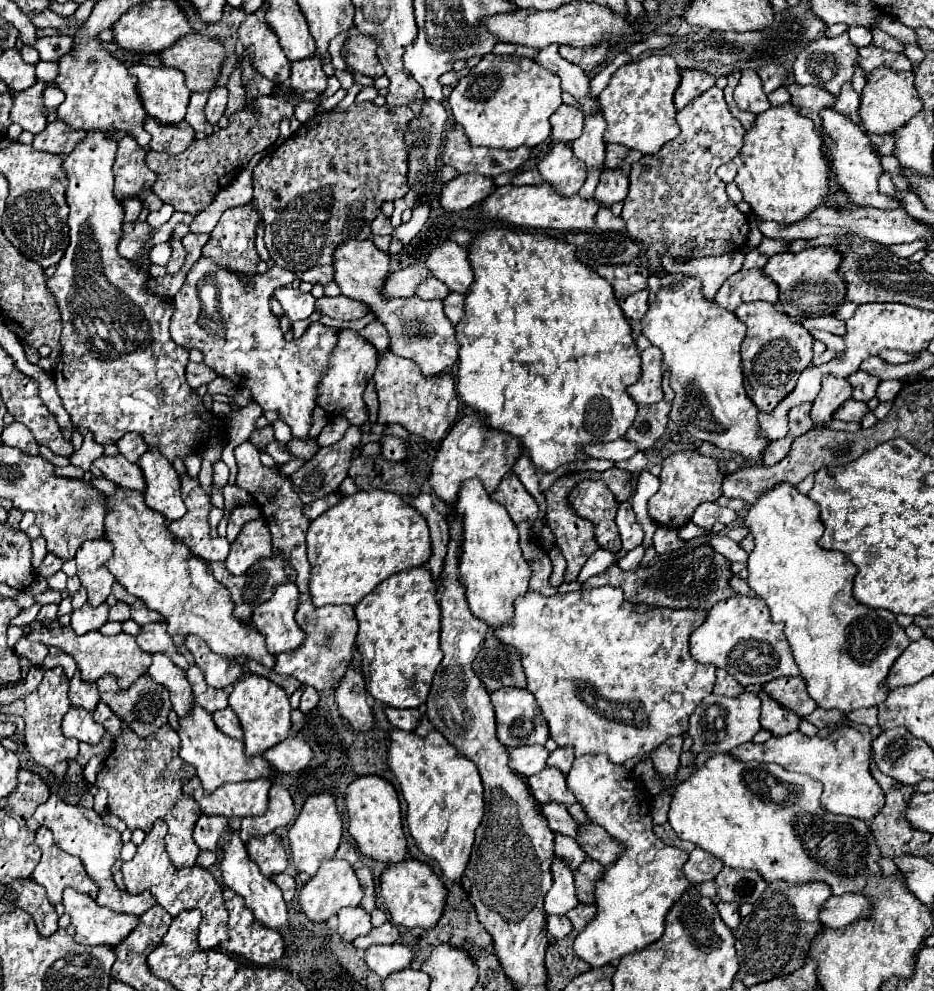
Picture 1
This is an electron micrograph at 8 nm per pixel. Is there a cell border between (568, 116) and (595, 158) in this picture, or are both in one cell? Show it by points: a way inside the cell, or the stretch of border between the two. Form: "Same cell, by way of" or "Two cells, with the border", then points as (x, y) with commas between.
Two cells, with the border (570, 144), (572, 142), (575, 142), (582, 135), (584, 127), (584, 115)

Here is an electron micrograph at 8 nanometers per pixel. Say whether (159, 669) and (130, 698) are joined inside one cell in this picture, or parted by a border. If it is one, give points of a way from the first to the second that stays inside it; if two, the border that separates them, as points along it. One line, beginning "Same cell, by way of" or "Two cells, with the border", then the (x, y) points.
Two cells, with the border (146, 674), (150, 675), (151, 679), (153, 679), (155, 683), (163, 685), (163, 687), (167, 688), (167, 691), (169, 691), (170, 695), (172, 710)

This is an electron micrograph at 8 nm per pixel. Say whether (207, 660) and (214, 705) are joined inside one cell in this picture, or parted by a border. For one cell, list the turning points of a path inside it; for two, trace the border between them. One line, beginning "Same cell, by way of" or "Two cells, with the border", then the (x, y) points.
Two cells, with the border (195, 665), (199, 666), (199, 669), (203, 672), (203, 675), (207, 680), (207, 683), (211, 687), (214, 687), (215, 689), (227, 690)

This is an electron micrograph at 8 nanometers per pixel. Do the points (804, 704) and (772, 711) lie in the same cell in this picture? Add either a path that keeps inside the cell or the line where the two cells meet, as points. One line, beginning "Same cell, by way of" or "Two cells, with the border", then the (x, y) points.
Two cells, with the border (761, 690), (770, 695), (771, 699), (777, 701), (786, 710), (795, 712), (801, 718)

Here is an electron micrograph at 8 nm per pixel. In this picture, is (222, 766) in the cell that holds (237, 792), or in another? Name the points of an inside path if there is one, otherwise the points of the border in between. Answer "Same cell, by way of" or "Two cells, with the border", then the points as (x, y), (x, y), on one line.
Two cells, with the border (196, 776), (199, 776), (203, 789), (208, 794), (215, 791), (217, 787), (222, 787), (226, 784), (270, 778)

